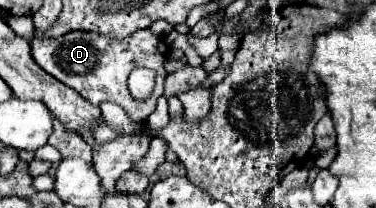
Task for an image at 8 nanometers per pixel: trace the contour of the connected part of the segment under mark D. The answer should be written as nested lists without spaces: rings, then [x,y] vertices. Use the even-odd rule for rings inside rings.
[[[139,30],[131,38],[125,38],[125,42],[113,42],[109,38],[103,38],[101,34],[91,32],[71,32],[63,38],[55,40],[41,40],[35,38],[31,42],[31,52],[35,62],[49,72],[53,78],[63,82],[65,86],[77,90],[85,100],[99,106],[99,102],[117,102],[131,120],[145,122],[147,116],[155,110],[157,98],[163,94],[163,80],[167,76],[165,72],[165,58],[167,58],[167,44],[151,34],[151,30]],[[143,66],[157,72],[157,82],[153,88],[153,94],[147,100],[133,100],[127,88],[127,76],[133,68]]]

